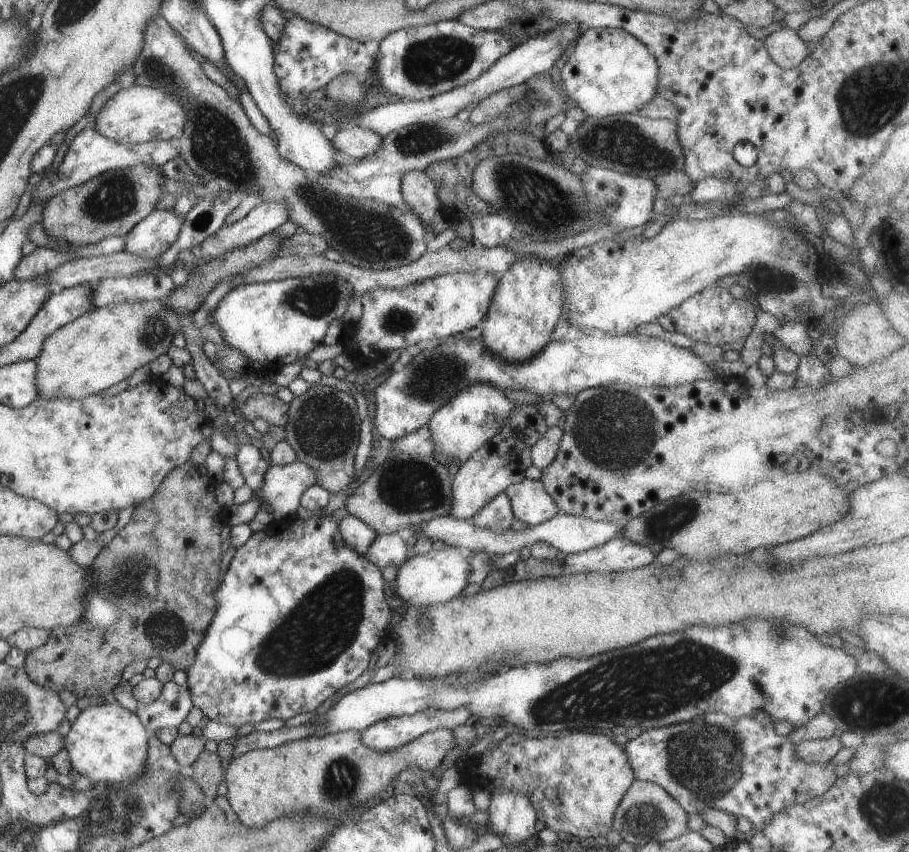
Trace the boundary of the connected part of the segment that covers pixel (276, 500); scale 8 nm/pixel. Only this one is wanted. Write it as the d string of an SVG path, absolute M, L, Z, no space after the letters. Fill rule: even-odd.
M297 460L285 466L270 465L263 474L261 488L252 491L251 498L260 505L271 506L273 515L284 519L295 516L301 493L315 483L315 470Z

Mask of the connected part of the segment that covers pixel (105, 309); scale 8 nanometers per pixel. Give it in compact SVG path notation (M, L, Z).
M157 299L113 302L89 309L43 340L39 356L33 360L37 366L37 399L79 400L99 395L101 390L128 378L136 368L165 354L172 346L173 334L180 325L181 318L167 308L164 301Z

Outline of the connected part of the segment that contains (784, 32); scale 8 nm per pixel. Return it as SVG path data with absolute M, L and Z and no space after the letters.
M790 28L775 30L762 41L770 59L782 69L795 68L809 54L805 42Z

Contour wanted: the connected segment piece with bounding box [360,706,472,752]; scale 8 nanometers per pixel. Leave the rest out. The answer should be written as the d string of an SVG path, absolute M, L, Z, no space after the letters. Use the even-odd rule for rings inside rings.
M459 706L459 708L453 708L453 710L437 710L437 708L423 708L415 714L401 715L400 717L389 717L375 722L371 726L368 726L365 730L360 732L360 741L373 750L379 752L389 752L389 750L395 750L411 740L415 740L423 733L437 730L437 728L444 728L445 730L452 731L453 728L460 724L472 722L472 717L467 710L467 706Z

